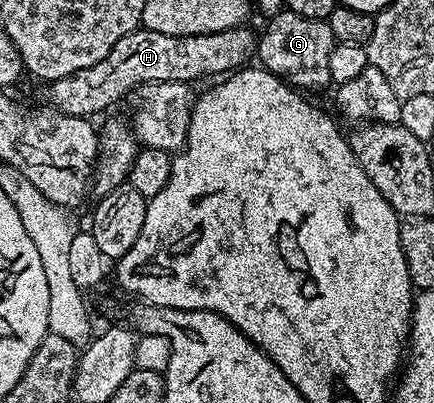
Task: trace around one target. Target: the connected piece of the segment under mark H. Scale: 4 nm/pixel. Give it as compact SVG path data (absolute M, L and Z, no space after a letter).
M248 25L232 26L211 34L171 36L163 32L138 28L123 36L99 64L83 68L66 78L48 83L52 109L60 114L70 114L92 119L93 114L104 115L108 106L113 106L121 97L148 82L196 83L196 78L209 78L212 74L225 76L242 69L254 61L257 53L258 35L249 31Z

